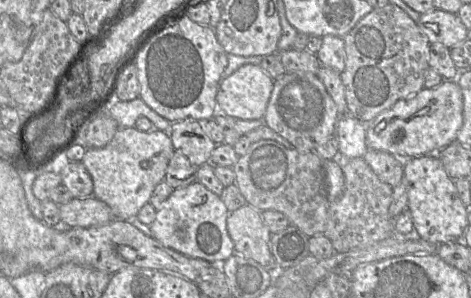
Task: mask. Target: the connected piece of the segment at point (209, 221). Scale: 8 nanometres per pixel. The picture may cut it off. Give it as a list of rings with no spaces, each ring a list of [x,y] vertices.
[[[194,181],[173,188],[149,226],[152,237],[162,245],[189,257],[206,260],[212,265],[221,265],[234,253],[234,244],[227,230],[228,214],[229,211],[220,196],[199,181]]]

